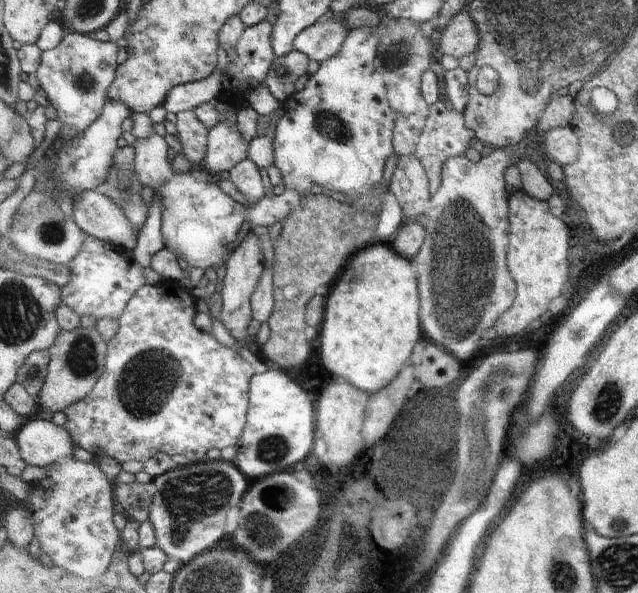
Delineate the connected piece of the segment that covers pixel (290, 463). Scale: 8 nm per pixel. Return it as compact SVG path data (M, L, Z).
M273 368L269 372L257 374L250 381L248 422L234 447L237 450L235 465L251 482L299 468L311 456L313 440L316 440L316 407L307 392L295 380L291 380L284 369Z

